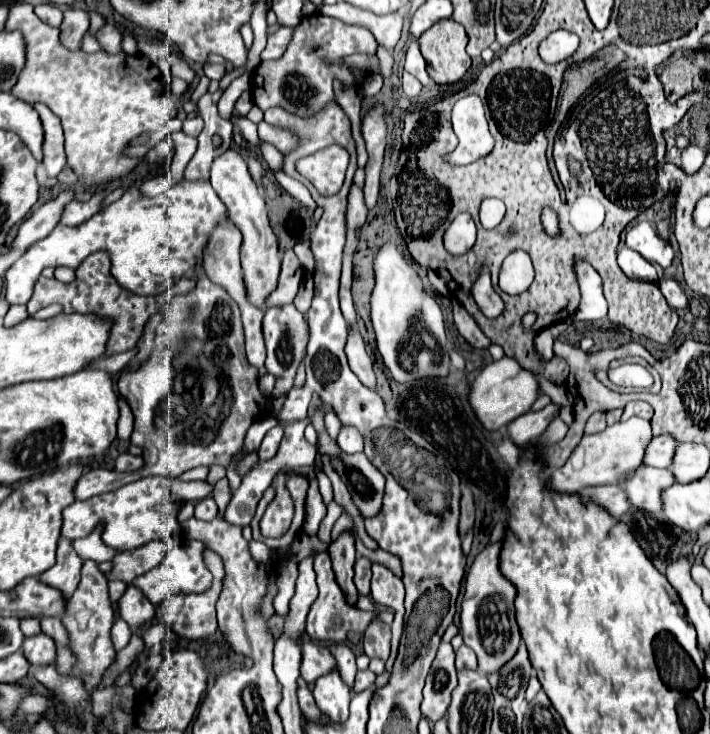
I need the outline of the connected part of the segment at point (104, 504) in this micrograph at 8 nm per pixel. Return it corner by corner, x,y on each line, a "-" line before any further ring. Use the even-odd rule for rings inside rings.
148,476
148,478
140,478
132,484
120,486
118,490
98,494
88,500
76,500
64,508
62,536
64,538
84,538
94,530
96,522
104,520
106,528
102,532
102,542
118,552
140,548
140,546
148,544
150,540
170,540
172,525
176,526
176,516
180,510
181,502
173,494
170,494
168,486
170,486
170,478
-
156,488
160,488
162,494
156,496
154,494

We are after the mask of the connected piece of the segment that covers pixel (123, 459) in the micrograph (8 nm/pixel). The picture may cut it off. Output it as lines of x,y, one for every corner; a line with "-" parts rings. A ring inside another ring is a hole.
128,452
120,454
114,462
114,470
116,472
130,472
130,470
138,470
144,464
144,460
140,456
132,456

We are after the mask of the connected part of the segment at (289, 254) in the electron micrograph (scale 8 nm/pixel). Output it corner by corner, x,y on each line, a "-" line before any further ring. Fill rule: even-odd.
286,250
284,258
282,258
282,272
280,272
278,288
268,296
266,308
292,302
296,292
298,292
298,288
300,288
302,278
304,278
304,270
302,270
296,254
292,250

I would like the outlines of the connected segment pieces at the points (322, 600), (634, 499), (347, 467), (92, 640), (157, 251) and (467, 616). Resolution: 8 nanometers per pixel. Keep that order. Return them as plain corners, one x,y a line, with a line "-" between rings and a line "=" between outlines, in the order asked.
320,552
316,554
314,558
314,570
316,570
316,582
318,582
318,598
314,600
312,608
308,610
308,616
306,616
306,632
310,638
314,640
324,640
324,642
346,642
346,634
348,630
356,630
356,632
364,632
366,626
370,626
374,620
380,620
380,616
376,612
366,612
366,610
360,610
352,604
348,604
346,600
346,594
342,592
342,588
338,586
338,582
334,582
334,570
332,570
332,564
330,564
330,556
328,552
=
640,466
640,470
632,472
632,476
620,480
620,488
628,494
632,506
646,512
662,512
660,492
672,486
676,480
670,470
=
316,408
314,414
312,414
312,426
316,428
316,434
318,434
318,444
316,444
316,450
318,454
326,454
330,458
330,464
332,468
340,474
340,478
344,478
356,506
360,508
362,516
368,518
372,514
378,514
380,506
382,506
382,496
384,496
384,476
372,466
372,462
366,458
364,452
360,454
344,454
340,450
340,446
336,444
336,440
332,440
326,432
326,426
324,426
324,410
322,408
=
86,560
82,566
82,580
80,580
74,596
68,600
62,624
68,632
68,648
76,656
76,664
68,672
68,676
82,678
82,684
84,684
88,696
92,696
92,692
98,690
98,686
104,680
106,670
114,664
114,658
116,658
116,650
110,640
112,622
114,622
114,610
112,610
112,604
108,598
108,580
98,570
96,562
=
182,180
166,194
150,200
144,200
138,188
130,188
120,200
112,202
80,226
58,224
44,240
30,246
4,274
4,296
10,304
26,304
42,268
78,268
78,264
96,250
110,252
114,278
126,290
142,296
164,292
180,278
196,280
196,258
202,258
210,232
224,218
226,206
216,196
210,182
=
502,542
486,546
474,560
472,568
466,576
466,592
462,600
462,614
460,614
460,628
464,636
464,644
470,646
478,656
478,672
492,674
504,666
510,658
514,658
522,636
514,616
514,598
516,588
504,574
500,572
500,550

